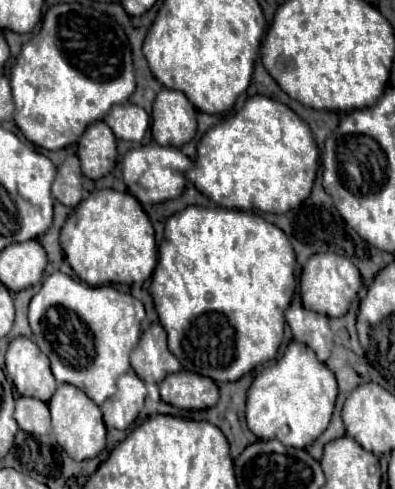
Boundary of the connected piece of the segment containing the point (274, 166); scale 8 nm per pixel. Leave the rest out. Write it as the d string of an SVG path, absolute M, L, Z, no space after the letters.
M266 96L248 98L246 106L210 128L200 144L196 164L186 172L186 178L210 200L214 200L222 208L230 210L256 210L256 212L272 212L284 214L296 206L300 206L312 190L314 176L318 170L318 146L306 122L298 118L286 104L276 102Z

